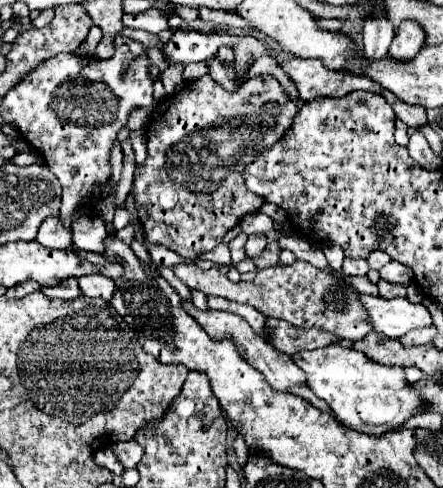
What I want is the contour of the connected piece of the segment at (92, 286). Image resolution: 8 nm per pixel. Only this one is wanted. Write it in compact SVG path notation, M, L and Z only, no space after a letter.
M100 273L78 277L78 287L80 287L82 295L86 295L86 297L100 297L104 301L110 301L112 293L116 289L114 281L110 277L100 275Z

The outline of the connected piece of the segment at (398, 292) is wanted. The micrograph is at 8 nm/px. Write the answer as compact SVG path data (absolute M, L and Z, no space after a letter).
M378 281L378 289L380 289L380 295L384 299L394 299L394 297L406 297L406 287L404 285L398 285L398 283L388 283L388 281Z

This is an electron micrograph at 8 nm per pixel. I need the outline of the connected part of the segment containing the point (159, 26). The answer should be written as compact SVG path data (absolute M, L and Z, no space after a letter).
M166 3L164 9L156 9L150 7L144 13L138 15L124 15L124 25L130 29L144 29L150 33L160 33L164 29L168 29L168 17L176 13L176 5Z

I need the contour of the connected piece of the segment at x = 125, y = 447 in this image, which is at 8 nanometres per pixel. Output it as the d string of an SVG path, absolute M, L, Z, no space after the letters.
M136 441L112 445L112 451L118 455L118 459L122 461L124 467L136 467L144 455L144 449Z

